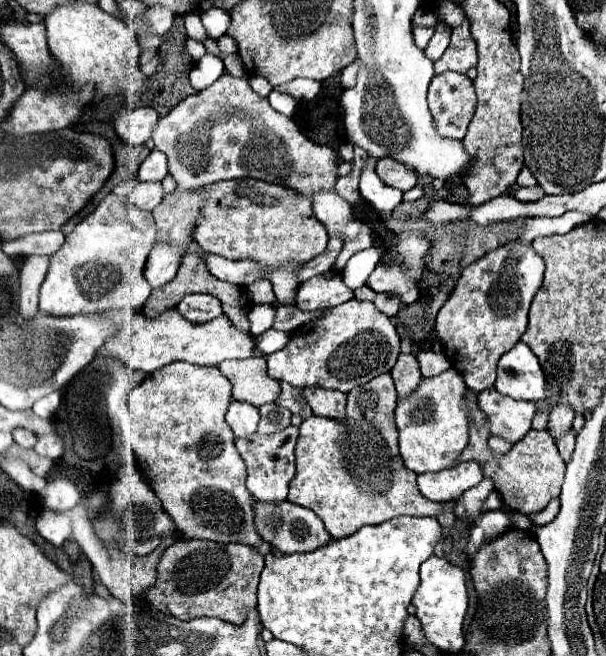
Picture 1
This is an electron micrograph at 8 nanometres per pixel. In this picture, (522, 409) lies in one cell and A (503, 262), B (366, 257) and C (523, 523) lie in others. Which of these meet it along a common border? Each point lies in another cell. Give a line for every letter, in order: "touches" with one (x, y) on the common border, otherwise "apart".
A: touches (485, 389)
B: apart
C: apart

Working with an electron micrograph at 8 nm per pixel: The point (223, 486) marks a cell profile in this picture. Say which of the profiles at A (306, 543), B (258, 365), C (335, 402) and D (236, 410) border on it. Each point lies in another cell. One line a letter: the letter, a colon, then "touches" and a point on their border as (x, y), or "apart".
A: touches (255, 522)
B: touches (226, 378)
C: apart
D: touches (226, 420)

